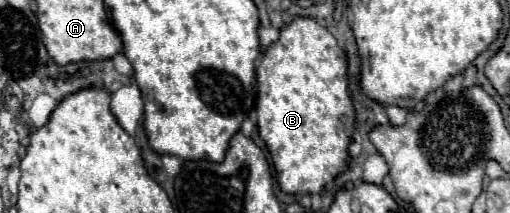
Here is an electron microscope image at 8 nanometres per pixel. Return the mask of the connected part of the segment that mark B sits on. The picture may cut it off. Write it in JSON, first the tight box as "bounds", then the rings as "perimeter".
{"bounds":[258,16,354,194],"perimeter":[[[296,16],[280,30],[280,40],[270,44],[264,52],[258,68],[258,132],[266,142],[276,168],[278,184],[288,194],[318,194],[328,182],[332,182],[348,162],[348,144],[352,140],[354,128],[354,106],[348,96],[346,82],[346,54],[340,50],[334,34],[320,22],[304,16]]]}

